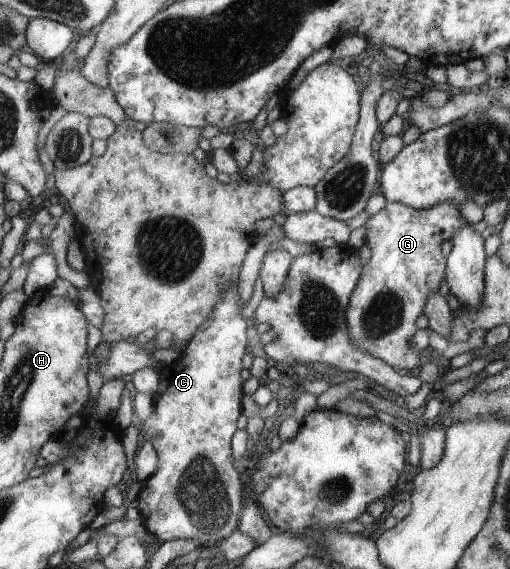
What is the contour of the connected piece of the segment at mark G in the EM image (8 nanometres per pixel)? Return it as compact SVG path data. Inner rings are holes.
M389 202L378 214L366 221L365 245L371 249L371 259L363 268L362 279L351 296L350 308L346 313L347 337L356 346L373 357L386 361L396 370L422 369L423 353L420 349L411 347L411 339L419 331L417 319L424 315L427 300L431 294L436 294L441 289L441 283L445 279L447 257L441 251L441 243L451 241L464 224L467 224L467 220L453 202L443 202L428 210L418 210L401 202Z

